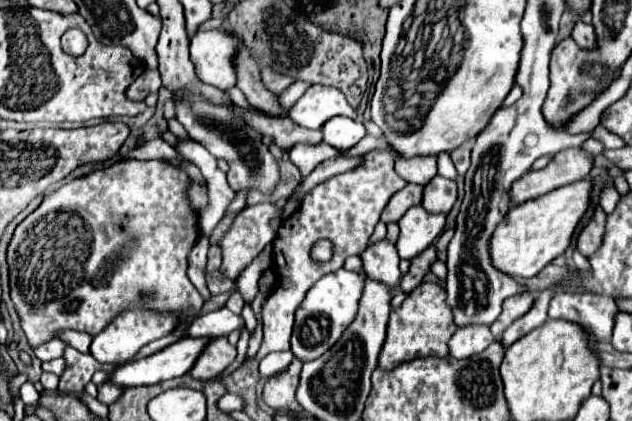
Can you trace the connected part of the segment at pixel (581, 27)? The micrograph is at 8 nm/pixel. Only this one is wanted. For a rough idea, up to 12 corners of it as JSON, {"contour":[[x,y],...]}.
{"contour":[[578,21],[572,37],[582,49],[594,47],[594,27]]}

